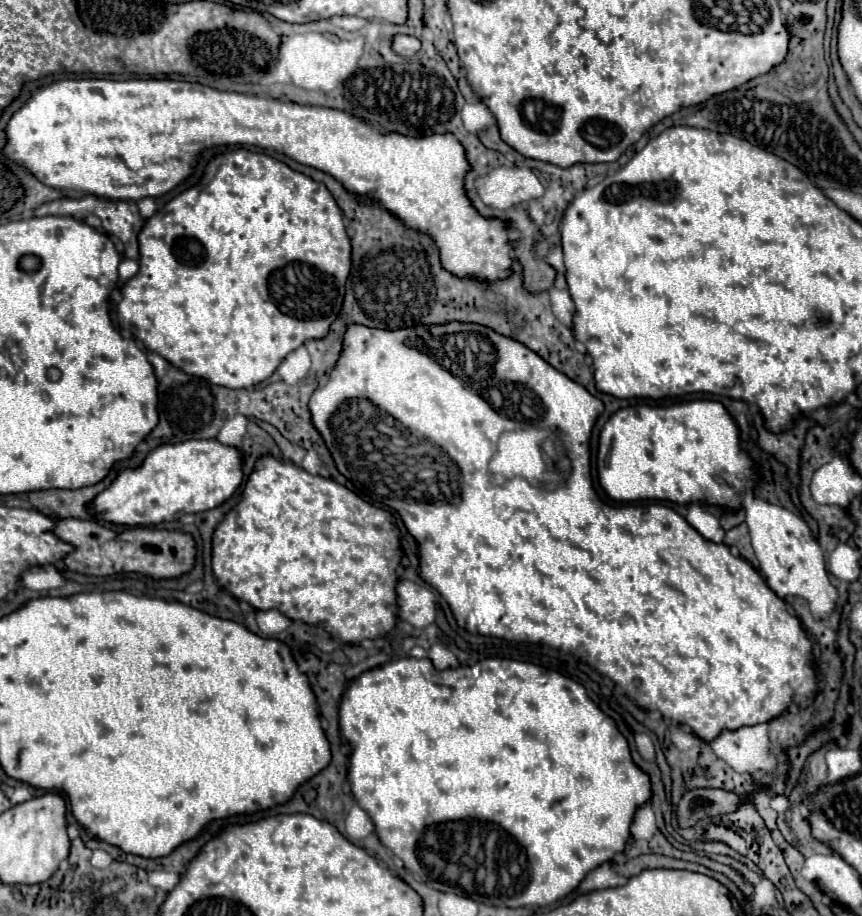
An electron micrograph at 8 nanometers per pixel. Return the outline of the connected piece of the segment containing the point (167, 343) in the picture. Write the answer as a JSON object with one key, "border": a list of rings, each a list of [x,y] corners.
{"border":[[[234,149],[220,155],[214,155],[212,161],[208,161],[202,179],[170,199],[164,207],[164,213],[154,213],[150,219],[146,219],[144,229],[138,233],[138,251],[140,251],[140,271],[126,281],[122,287],[122,301],[118,303],[118,323],[132,331],[136,339],[144,343],[146,349],[162,355],[168,363],[182,369],[188,375],[204,377],[206,381],[230,389],[242,389],[242,387],[254,387],[262,381],[266,381],[282,363],[282,359],[300,347],[306,339],[324,337],[330,329],[330,323],[336,319],[342,299],[344,299],[344,283],[350,275],[350,239],[346,235],[346,227],[342,223],[342,211],[336,205],[334,197],[326,189],[324,183],[316,183],[314,179],[306,177],[304,173],[292,171],[286,163],[264,155],[254,153],[248,149]]]}

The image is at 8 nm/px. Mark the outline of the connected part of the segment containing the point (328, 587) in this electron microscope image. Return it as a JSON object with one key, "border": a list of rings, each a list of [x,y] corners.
{"border":[[[262,455],[254,463],[254,469],[252,469],[250,477],[244,483],[242,499],[224,515],[224,521],[220,521],[218,527],[212,533],[212,571],[214,571],[214,577],[218,579],[218,583],[228,593],[232,593],[238,599],[244,599],[254,609],[278,609],[288,619],[298,619],[298,621],[304,621],[308,625],[324,623],[328,627],[328,633],[334,639],[340,639],[342,643],[360,643],[366,637],[368,639],[382,637],[394,627],[396,611],[398,611],[398,605],[396,605],[396,583],[398,583],[396,567],[400,563],[400,559],[398,559],[400,541],[398,541],[398,529],[390,521],[390,517],[392,515],[388,511],[378,509],[378,507],[362,501],[358,495],[354,495],[344,485],[336,483],[334,479],[324,479],[320,475],[310,475],[294,463],[280,461],[272,455]]]}

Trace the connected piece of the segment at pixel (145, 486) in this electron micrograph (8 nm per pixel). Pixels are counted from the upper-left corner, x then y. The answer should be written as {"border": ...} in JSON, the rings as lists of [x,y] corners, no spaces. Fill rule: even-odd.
{"border":[[[192,439],[152,449],[140,467],[120,471],[116,479],[104,491],[100,491],[92,503],[86,505],[86,511],[112,525],[140,527],[158,525],[162,521],[170,523],[186,513],[200,513],[218,507],[232,497],[240,483],[242,465],[240,451],[236,447],[222,445],[216,439]]]}

